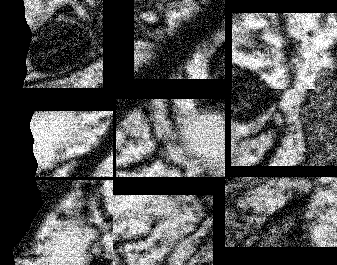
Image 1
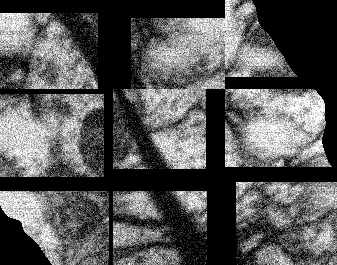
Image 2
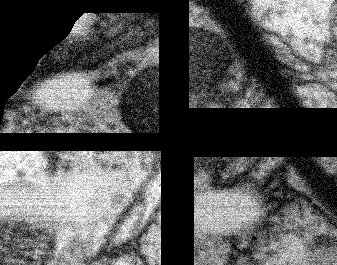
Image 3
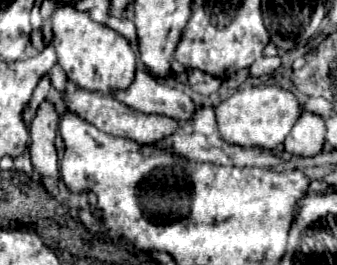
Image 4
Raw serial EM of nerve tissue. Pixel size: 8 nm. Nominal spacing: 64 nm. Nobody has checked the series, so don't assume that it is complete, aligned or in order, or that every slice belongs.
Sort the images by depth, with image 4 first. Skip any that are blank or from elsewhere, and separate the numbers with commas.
4, 3, 1, 2

